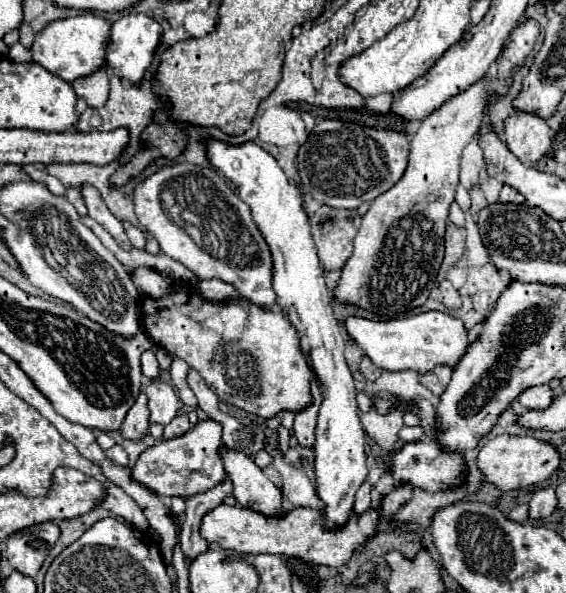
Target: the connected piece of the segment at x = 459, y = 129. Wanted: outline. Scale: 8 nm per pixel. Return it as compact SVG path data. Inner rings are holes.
M526 19L520 23L512 31L510 45L502 51L498 79L474 83L422 121L410 143L406 173L392 189L376 197L362 217L362 225L354 237L354 253L346 261L340 281L332 291L338 301L364 307L388 319L400 317L426 303L444 257L444 227L448 207L452 205L458 187L462 151L478 135L484 107L490 101L488 93L494 93L496 97L508 93L512 71L530 55L536 37L536 21Z

